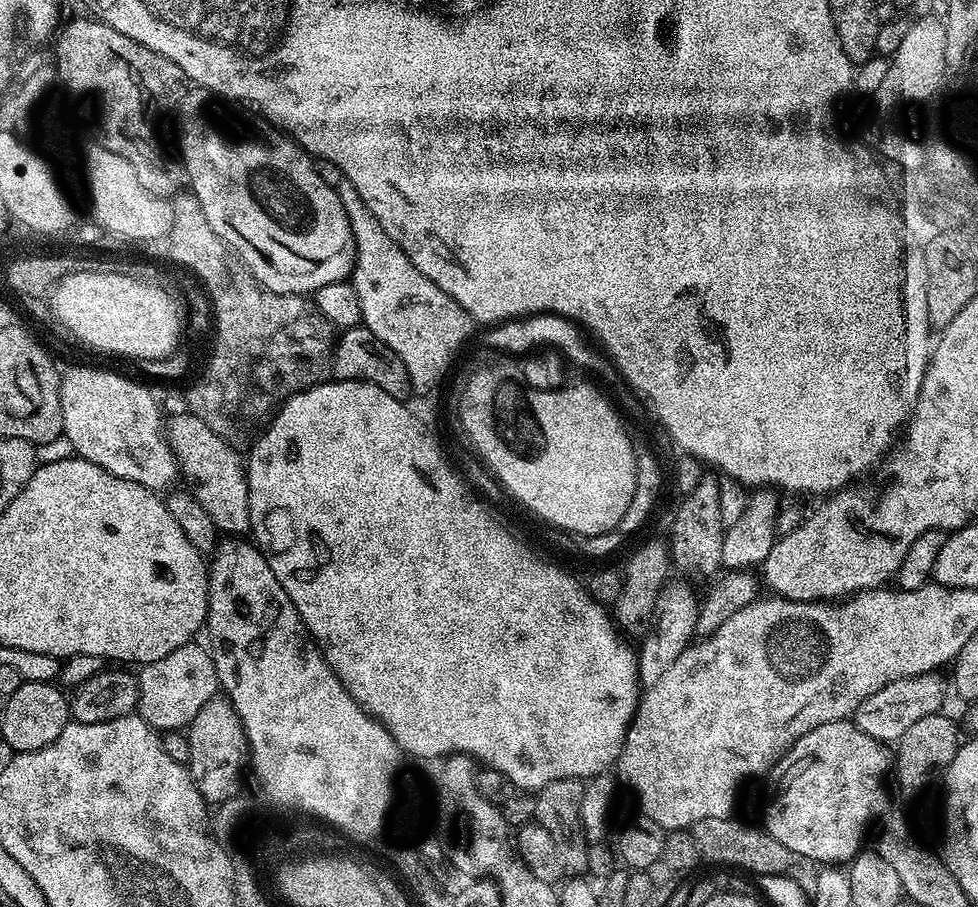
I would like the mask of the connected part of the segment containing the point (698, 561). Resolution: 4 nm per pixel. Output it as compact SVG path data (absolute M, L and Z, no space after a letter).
M715 475L703 476L698 486L694 486L694 490L683 497L684 501L681 502L680 509L672 520L670 560L688 576L715 577L721 571L723 536L726 527L723 524L719 502L719 484L720 481Z

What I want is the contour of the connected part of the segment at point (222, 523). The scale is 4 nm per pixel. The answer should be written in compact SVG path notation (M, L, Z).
M186 411L180 416L173 416L167 421L166 435L172 452L176 455L176 466L181 477L184 476L192 483L190 492L201 504L203 510L213 519L217 533L228 538L244 538L251 533L252 523L250 522L250 490L248 489L248 473L245 461L242 456L235 452L233 445L224 440L202 418L192 415Z

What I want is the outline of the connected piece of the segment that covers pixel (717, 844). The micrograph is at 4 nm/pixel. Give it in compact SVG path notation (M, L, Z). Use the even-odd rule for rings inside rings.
M732 816L726 818L706 818L692 825L690 831L700 848L700 855L705 861L713 860L716 864L729 864L732 868L741 868L744 872L754 872L757 877L762 875L781 875L789 871L788 863L794 860L791 852L782 846L763 827L743 824Z

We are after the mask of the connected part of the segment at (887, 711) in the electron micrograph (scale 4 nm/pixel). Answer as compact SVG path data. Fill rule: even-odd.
M939 675L911 676L890 682L878 690L878 694L870 694L854 713L854 722L862 734L870 734L870 738L881 742L895 742L919 722L921 718L937 715L944 704L944 684L939 680Z

